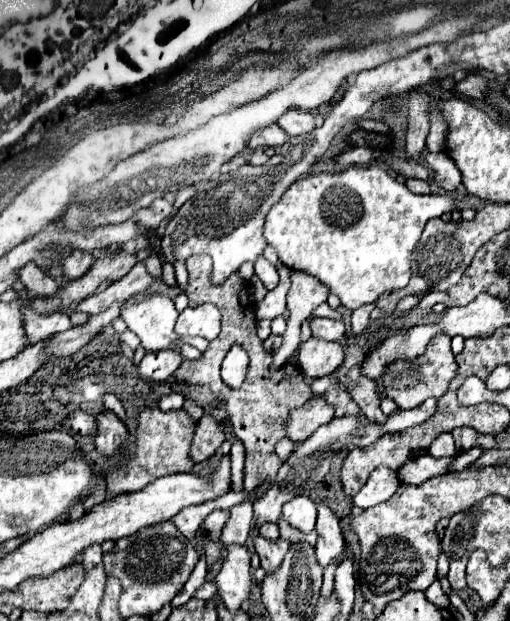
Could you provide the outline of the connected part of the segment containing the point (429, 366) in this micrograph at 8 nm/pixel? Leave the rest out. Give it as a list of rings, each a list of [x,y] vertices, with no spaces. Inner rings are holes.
[[[441,332],[427,344],[427,350],[421,356],[417,356],[413,360],[391,362],[389,368],[385,368],[381,382],[385,386],[387,398],[391,398],[401,410],[409,410],[409,408],[415,408],[417,404],[425,402],[427,398],[441,398],[455,374],[457,374],[457,364],[455,364],[455,356],[451,352],[451,338]]]

